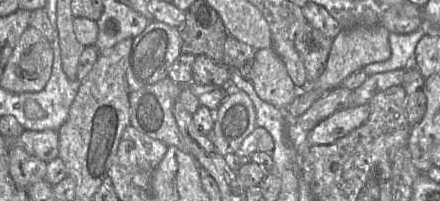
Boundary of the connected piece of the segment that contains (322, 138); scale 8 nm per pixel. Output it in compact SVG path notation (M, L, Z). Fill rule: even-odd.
M368 103L338 110L308 132L308 142L310 145L333 144L365 123L369 113Z

